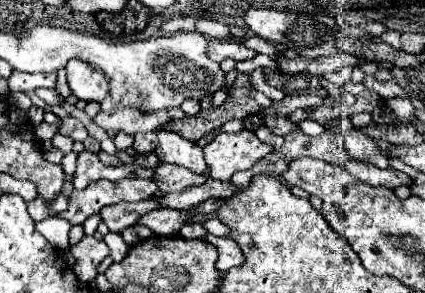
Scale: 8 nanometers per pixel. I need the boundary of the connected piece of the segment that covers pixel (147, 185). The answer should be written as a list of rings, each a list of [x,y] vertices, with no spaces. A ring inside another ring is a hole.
[[[125,178],[125,180],[97,180],[97,184],[89,184],[85,192],[75,192],[69,196],[69,208],[57,216],[69,220],[69,224],[83,224],[91,214],[97,214],[107,204],[119,202],[137,202],[145,200],[157,192],[157,182],[141,180],[141,178]]]

